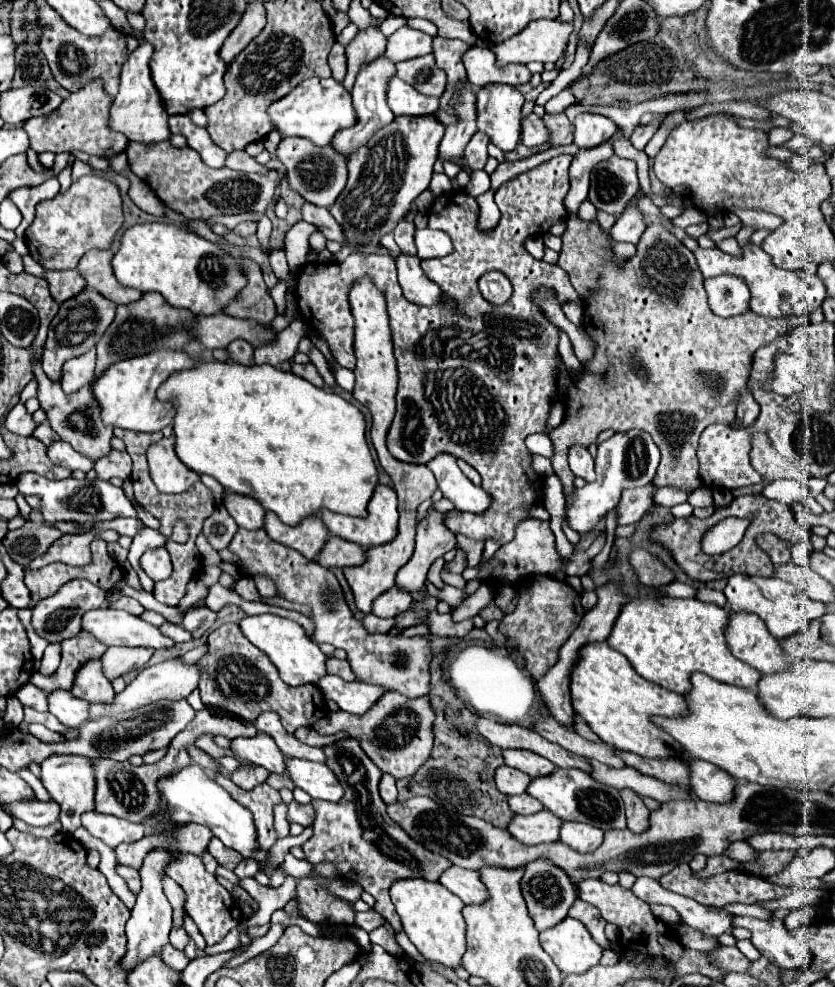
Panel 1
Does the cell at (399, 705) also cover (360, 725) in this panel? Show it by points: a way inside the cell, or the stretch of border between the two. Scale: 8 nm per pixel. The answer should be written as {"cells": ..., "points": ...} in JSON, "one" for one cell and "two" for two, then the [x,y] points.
{"cells":"one","points":[[377,717]]}

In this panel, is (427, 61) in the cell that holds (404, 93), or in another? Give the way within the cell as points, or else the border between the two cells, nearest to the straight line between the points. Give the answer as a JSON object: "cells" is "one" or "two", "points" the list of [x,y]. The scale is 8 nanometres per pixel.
{"cells":"two","points":[[395,75],[398,75],[398,78],[401,78],[406,84],[410,84],[420,94],[439,98]]}

